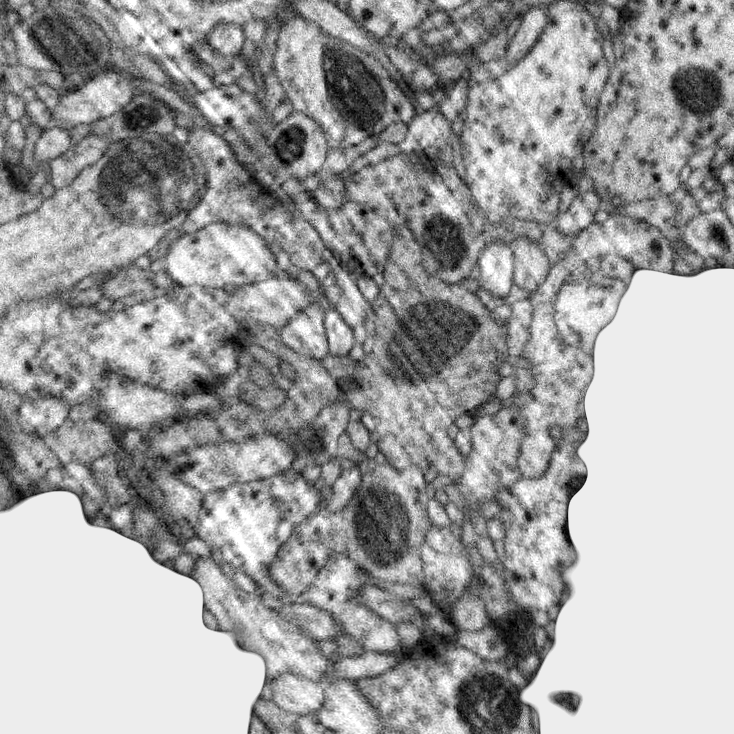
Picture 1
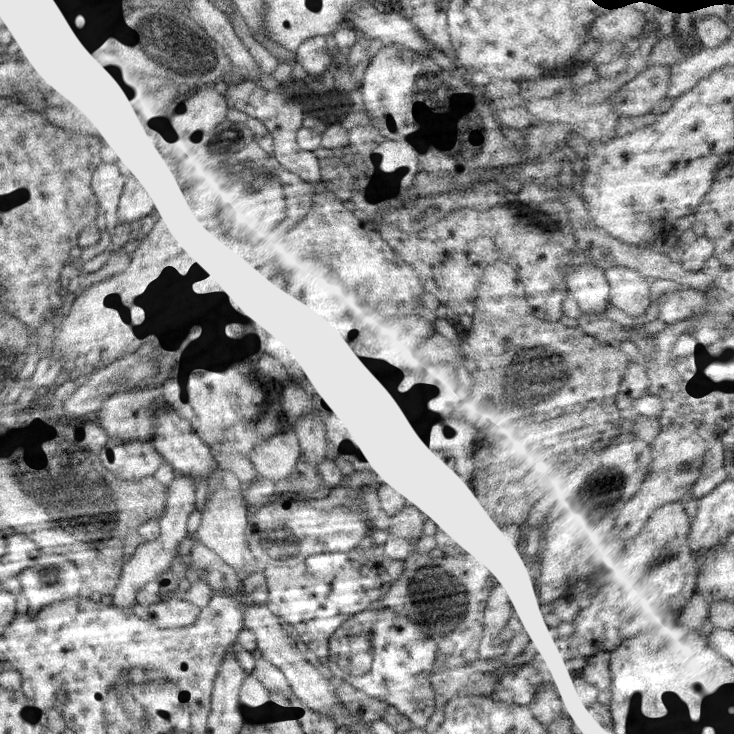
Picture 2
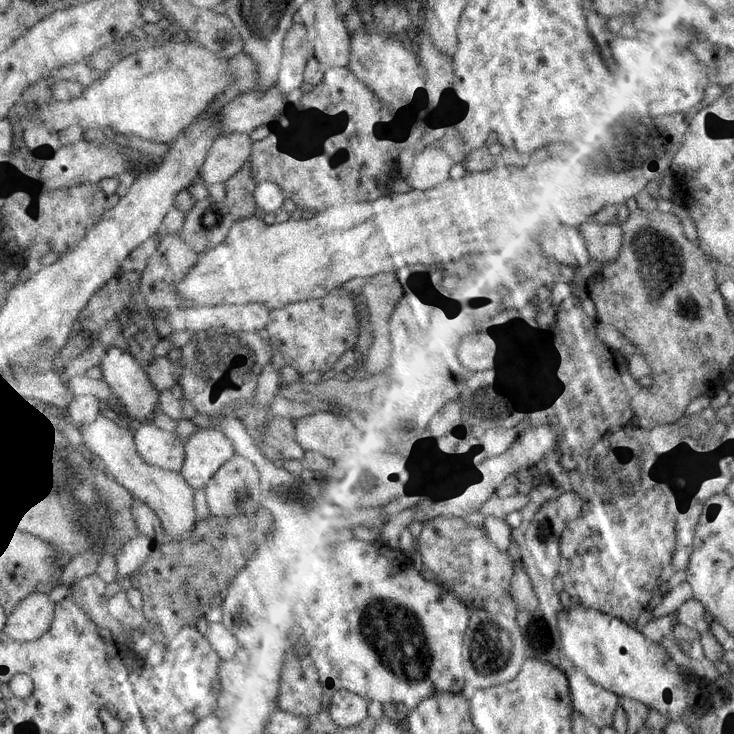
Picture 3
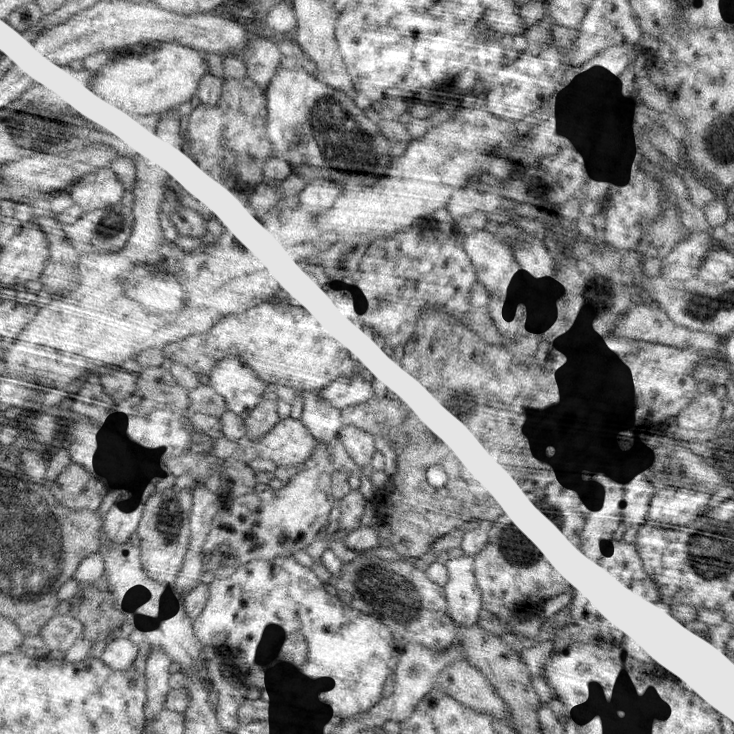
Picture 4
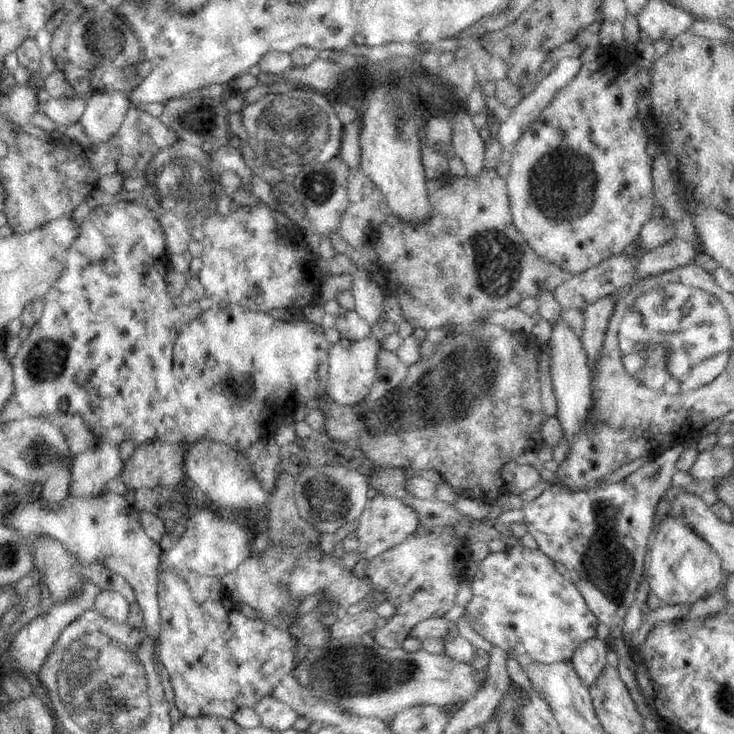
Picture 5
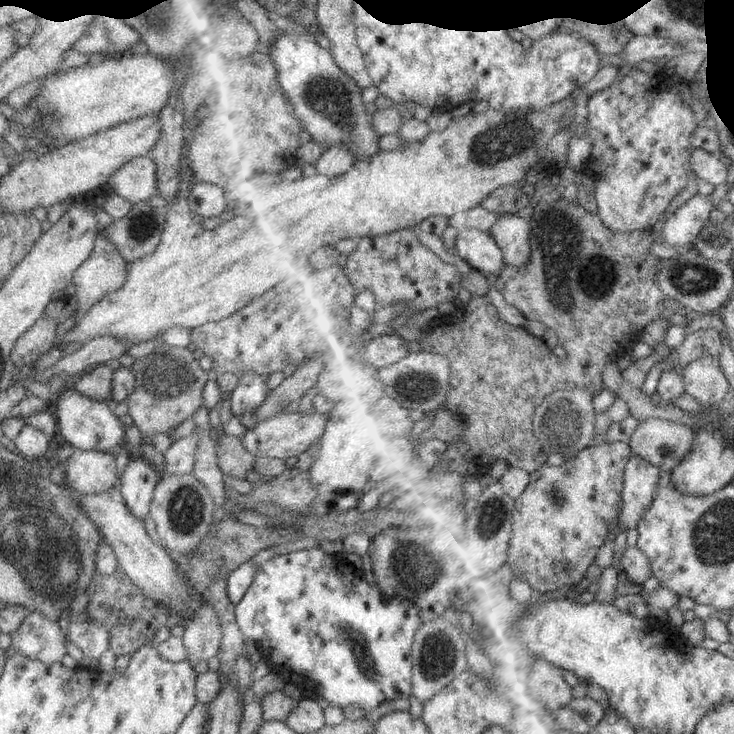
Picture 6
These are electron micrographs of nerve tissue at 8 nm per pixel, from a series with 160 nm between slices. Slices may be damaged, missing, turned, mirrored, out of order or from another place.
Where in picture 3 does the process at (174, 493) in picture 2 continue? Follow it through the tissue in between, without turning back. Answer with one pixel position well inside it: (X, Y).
(206, 450)

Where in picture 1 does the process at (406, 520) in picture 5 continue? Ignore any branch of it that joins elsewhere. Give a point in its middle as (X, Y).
(348, 482)

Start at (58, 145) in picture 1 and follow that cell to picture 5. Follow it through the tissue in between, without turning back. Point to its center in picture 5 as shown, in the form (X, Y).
(106, 109)

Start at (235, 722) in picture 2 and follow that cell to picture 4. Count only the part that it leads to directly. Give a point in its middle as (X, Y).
(157, 666)

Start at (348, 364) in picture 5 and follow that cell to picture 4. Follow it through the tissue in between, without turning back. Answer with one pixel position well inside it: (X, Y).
(288, 444)

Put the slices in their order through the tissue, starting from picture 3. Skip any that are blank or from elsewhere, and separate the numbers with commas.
3, 6, 4, 2, 1, 5

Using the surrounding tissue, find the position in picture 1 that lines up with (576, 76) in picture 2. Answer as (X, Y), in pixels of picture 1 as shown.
(457, 30)

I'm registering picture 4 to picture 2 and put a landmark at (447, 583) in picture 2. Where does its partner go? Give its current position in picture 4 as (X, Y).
(398, 589)

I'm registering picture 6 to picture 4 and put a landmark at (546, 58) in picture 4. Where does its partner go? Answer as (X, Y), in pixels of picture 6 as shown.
(557, 60)

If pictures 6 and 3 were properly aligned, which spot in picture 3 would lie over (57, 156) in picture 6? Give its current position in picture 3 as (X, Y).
(141, 131)

